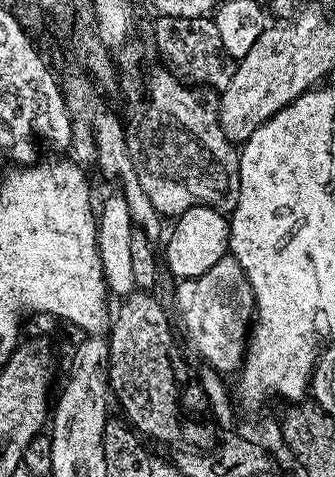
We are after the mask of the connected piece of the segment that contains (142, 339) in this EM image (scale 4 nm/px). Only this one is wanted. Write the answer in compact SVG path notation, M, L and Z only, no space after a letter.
M137 289L123 295L121 302L124 303L117 308L112 330L110 326L107 335L108 384L115 401L117 398L124 409L123 417L145 439L165 442L171 448L207 451L217 441L218 434L180 411L180 374L172 355L172 328L156 296Z

